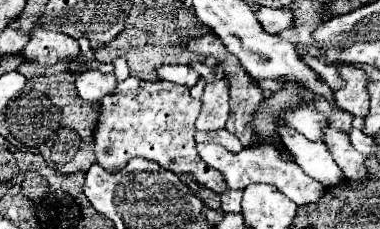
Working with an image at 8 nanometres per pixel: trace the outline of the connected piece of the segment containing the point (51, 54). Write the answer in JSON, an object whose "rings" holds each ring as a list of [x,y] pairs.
{"rings":[[[36,31],[34,37],[24,47],[24,53],[28,59],[38,61],[42,65],[54,65],[58,59],[64,57],[76,57],[80,53],[80,45],[74,37],[64,33],[42,33]]]}

